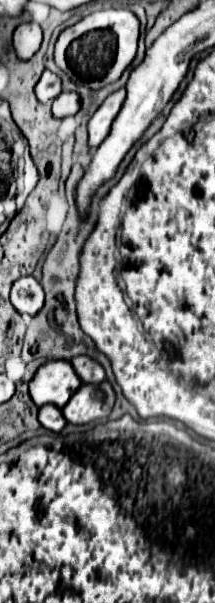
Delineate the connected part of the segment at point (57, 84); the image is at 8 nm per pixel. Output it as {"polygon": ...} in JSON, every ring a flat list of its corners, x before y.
{"polygon":[[44,70,40,82,36,84,36,98,40,102,52,102,62,92,62,78,50,70]]}

